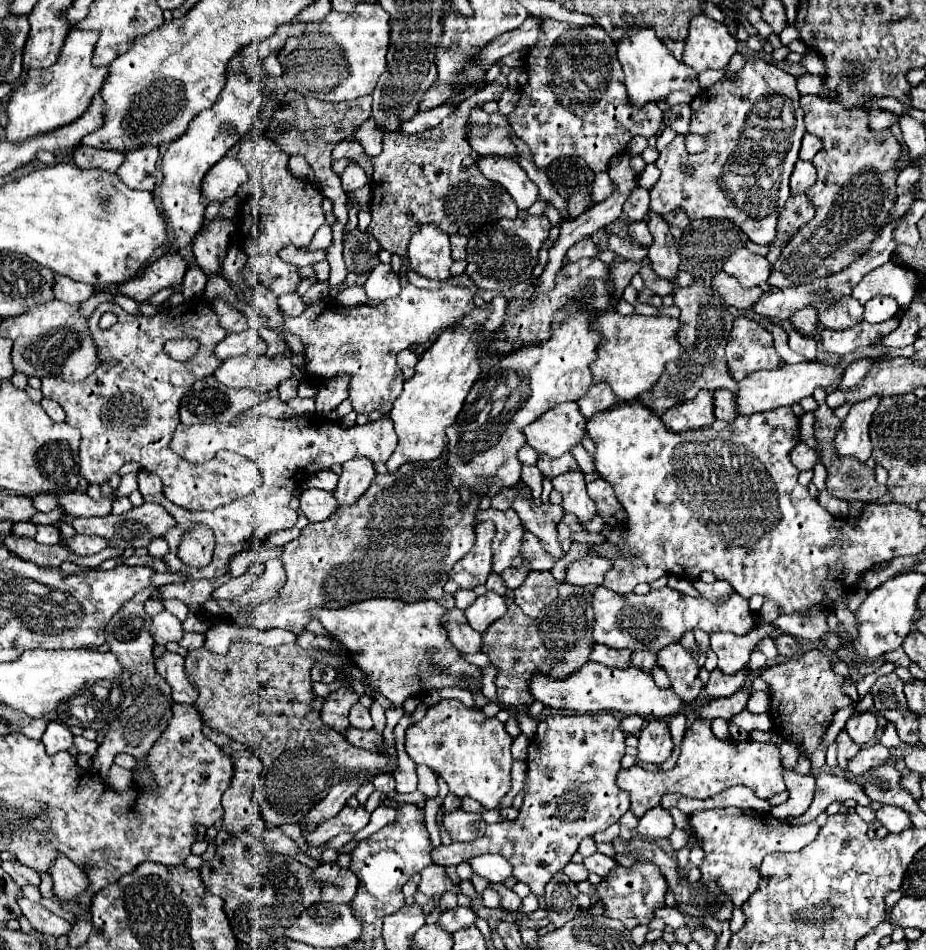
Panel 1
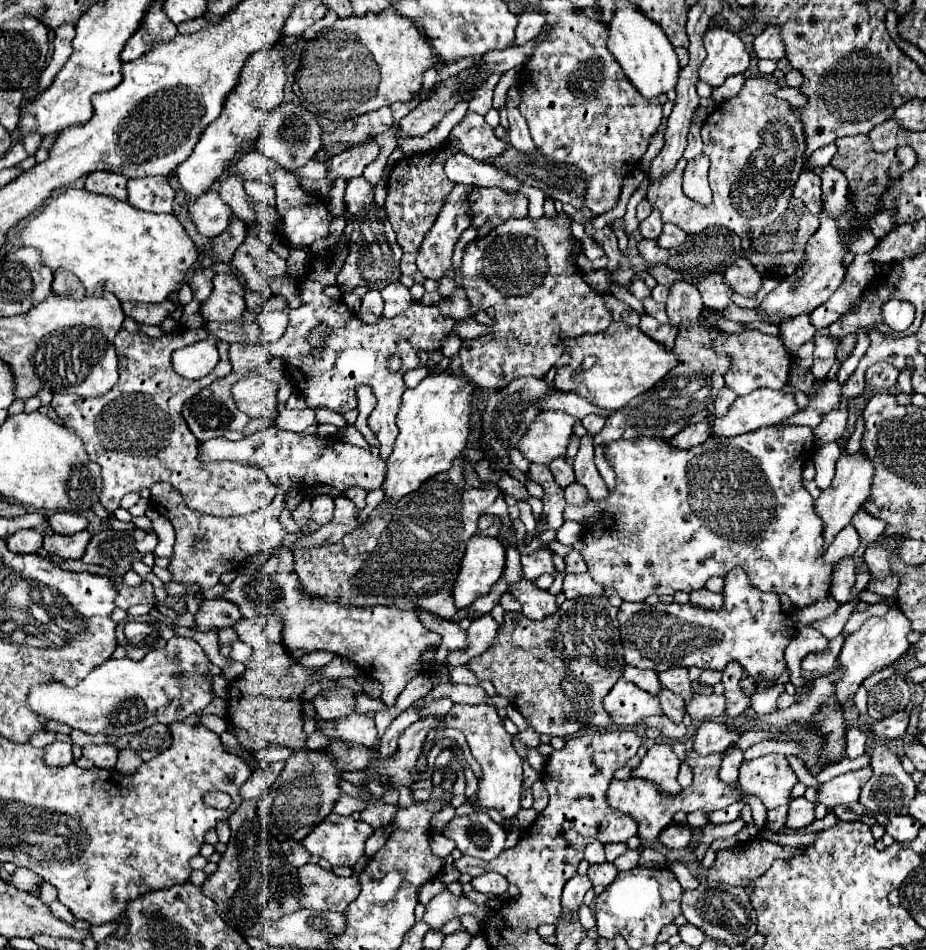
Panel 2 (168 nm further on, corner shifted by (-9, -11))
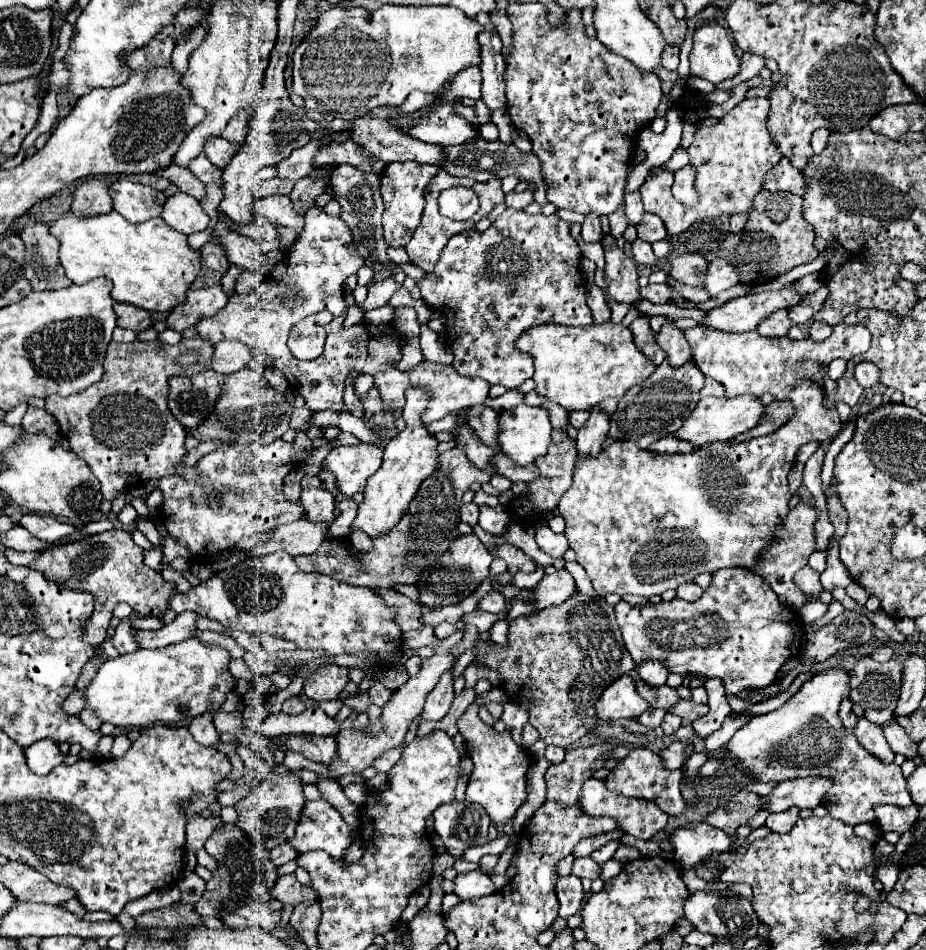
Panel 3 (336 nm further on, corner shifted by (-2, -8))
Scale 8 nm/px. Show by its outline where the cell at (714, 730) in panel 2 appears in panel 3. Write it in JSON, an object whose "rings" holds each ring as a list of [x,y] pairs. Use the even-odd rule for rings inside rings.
{"rings":[[[673,742],[671,746],[667,746],[665,750],[659,752],[659,756],[665,762],[665,768],[669,768],[669,770],[683,768],[687,754],[689,754],[689,744],[685,744],[685,742]]]}

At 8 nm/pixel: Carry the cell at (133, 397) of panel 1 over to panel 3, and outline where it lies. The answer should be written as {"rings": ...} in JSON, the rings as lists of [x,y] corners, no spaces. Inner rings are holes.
{"rings":[[[201,336],[191,340],[183,338],[175,346],[163,344],[161,340],[135,340],[131,344],[109,342],[105,354],[105,376],[99,384],[65,398],[53,394],[45,400],[45,410],[57,420],[61,436],[69,440],[71,450],[75,450],[75,454],[83,458],[99,478],[103,500],[113,502],[119,492],[163,476],[181,476],[193,482],[201,480],[195,466],[183,464],[183,458],[187,456],[187,430],[183,430],[183,426],[173,418],[167,406],[167,390],[171,376],[191,378],[209,370],[213,352],[213,344]],[[187,348],[199,350],[201,362],[191,368],[179,368],[175,364],[175,356]]]}

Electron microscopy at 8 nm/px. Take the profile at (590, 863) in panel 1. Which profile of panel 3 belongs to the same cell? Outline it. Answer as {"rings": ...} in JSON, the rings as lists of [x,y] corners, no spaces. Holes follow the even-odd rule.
{"rings":[[[575,858],[571,872],[579,878],[589,878],[589,880],[601,878],[601,868],[593,858]]]}

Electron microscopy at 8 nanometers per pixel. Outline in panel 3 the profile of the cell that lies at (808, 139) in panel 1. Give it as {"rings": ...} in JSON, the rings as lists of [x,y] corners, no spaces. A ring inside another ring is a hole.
{"rings":[[[815,130],[813,138],[811,138],[811,146],[813,146],[813,152],[815,154],[821,154],[825,148],[827,148],[827,140],[829,140],[829,134],[831,130]]]}

